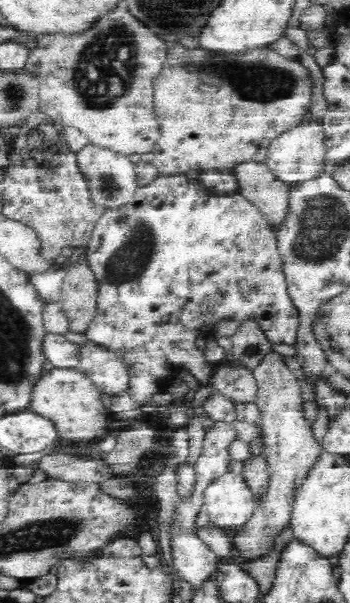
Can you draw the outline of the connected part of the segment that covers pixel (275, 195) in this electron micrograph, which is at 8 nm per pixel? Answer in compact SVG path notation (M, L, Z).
M246 160L237 163L231 172L235 178L235 191L255 204L271 225L278 226L288 206L290 184L277 179L265 162Z

